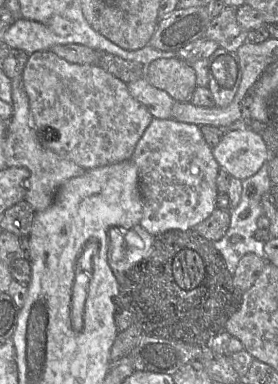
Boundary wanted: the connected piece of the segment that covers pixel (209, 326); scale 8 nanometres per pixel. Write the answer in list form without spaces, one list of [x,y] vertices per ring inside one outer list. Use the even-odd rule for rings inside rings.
[[[196,229],[167,230],[154,235],[149,254],[124,272],[114,272],[119,293],[116,306],[125,307],[132,313],[134,323],[145,335],[205,347],[214,337],[226,331],[225,324],[237,313],[243,302],[243,291],[233,283],[225,260],[213,242],[201,236]]]

